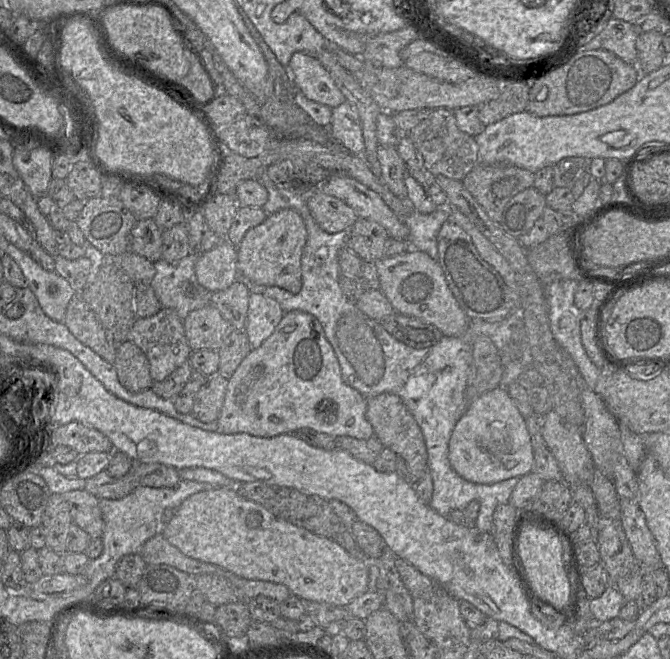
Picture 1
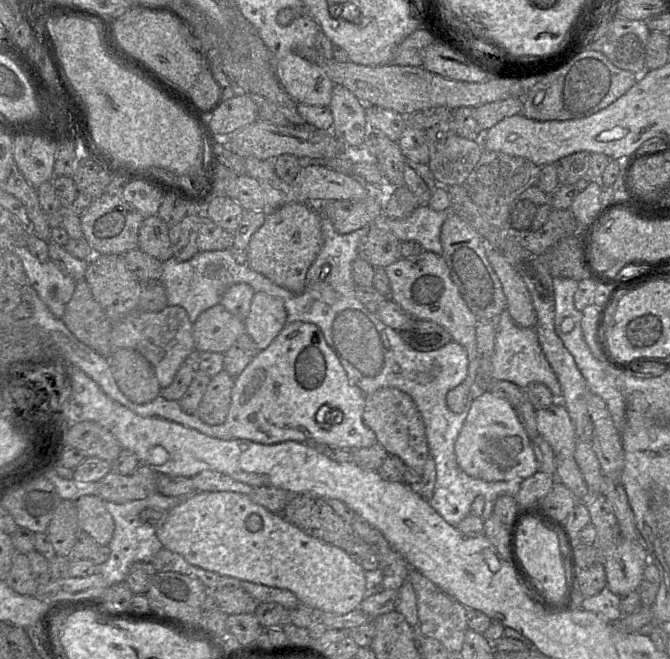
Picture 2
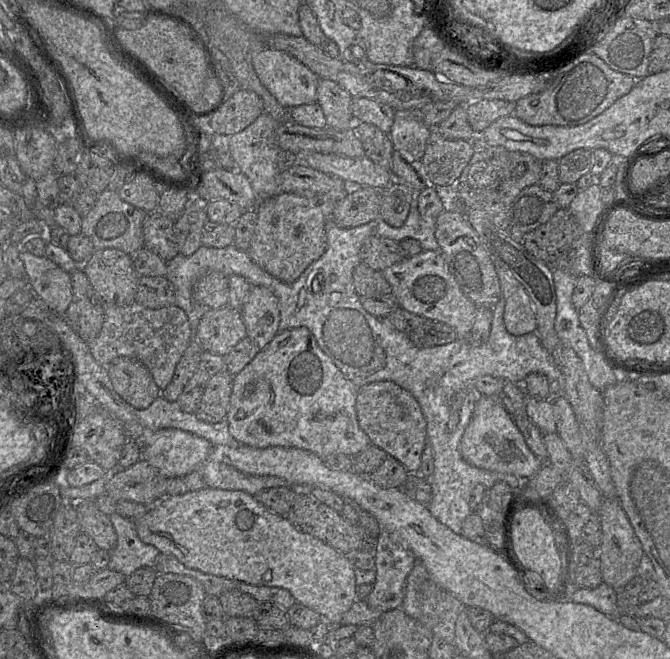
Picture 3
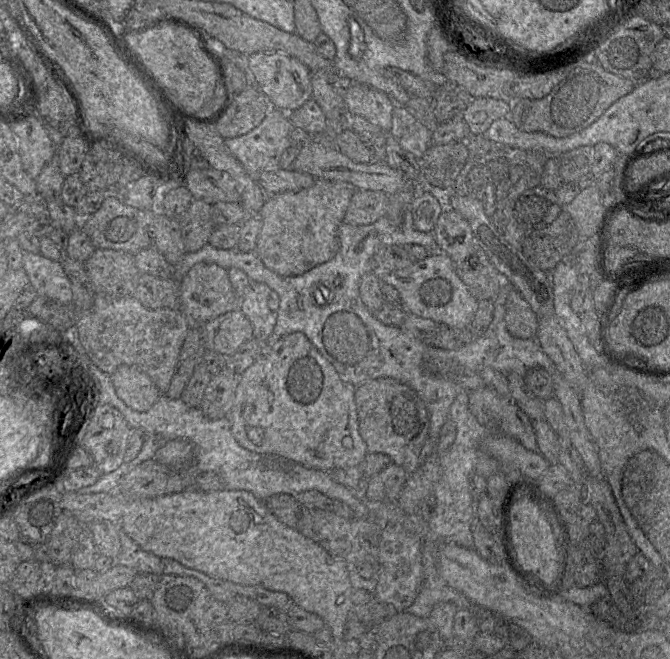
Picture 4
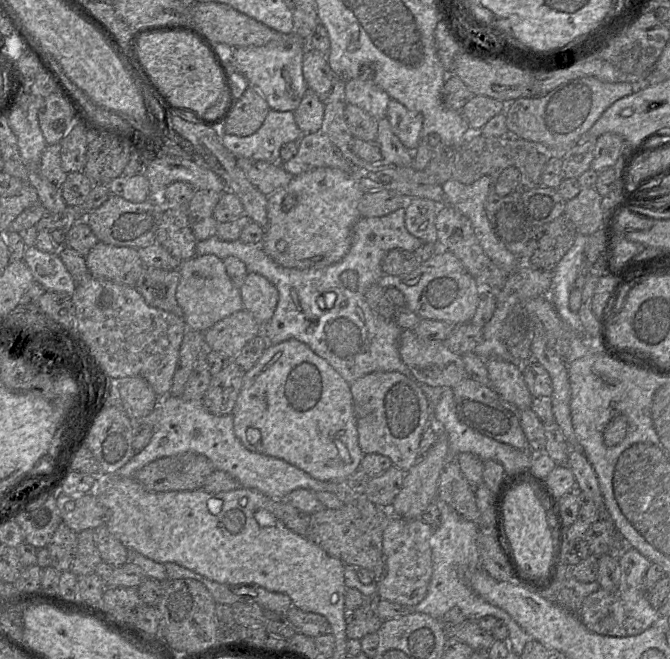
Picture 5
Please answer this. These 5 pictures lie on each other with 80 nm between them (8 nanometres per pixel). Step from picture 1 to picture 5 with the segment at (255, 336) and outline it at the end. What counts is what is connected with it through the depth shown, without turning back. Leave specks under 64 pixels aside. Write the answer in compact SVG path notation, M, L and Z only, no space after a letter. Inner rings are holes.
M247 273L239 291L244 310L252 314L260 325L272 318L278 302L278 290L268 279Z

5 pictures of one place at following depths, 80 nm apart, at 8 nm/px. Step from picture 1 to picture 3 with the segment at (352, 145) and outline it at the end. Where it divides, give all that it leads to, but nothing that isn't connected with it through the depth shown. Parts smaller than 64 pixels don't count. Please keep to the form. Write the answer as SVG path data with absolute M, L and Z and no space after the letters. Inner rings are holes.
M319 79L317 103L325 115L327 126L338 130L353 127L355 121L351 110L352 96L339 84Z

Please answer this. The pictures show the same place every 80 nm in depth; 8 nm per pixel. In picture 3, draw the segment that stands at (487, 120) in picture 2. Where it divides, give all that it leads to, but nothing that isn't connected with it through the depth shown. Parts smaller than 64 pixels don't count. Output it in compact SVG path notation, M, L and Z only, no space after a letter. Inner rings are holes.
M480 100L466 105L468 122L475 135L481 134L500 117L513 115L515 103L504 100Z

